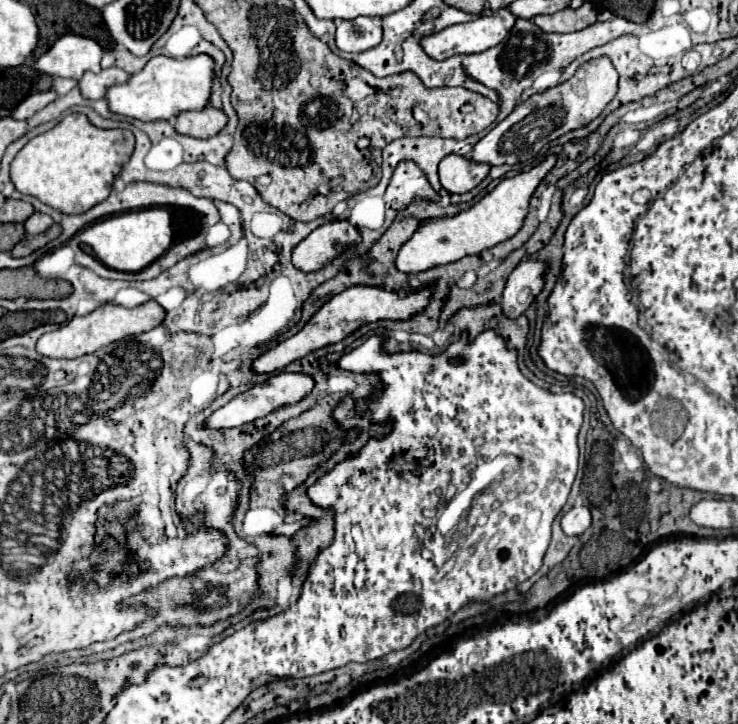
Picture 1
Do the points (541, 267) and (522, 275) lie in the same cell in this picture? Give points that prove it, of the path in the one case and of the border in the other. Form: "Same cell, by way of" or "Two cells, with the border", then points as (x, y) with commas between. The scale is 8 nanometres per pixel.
Same cell, by way of (532, 273)

